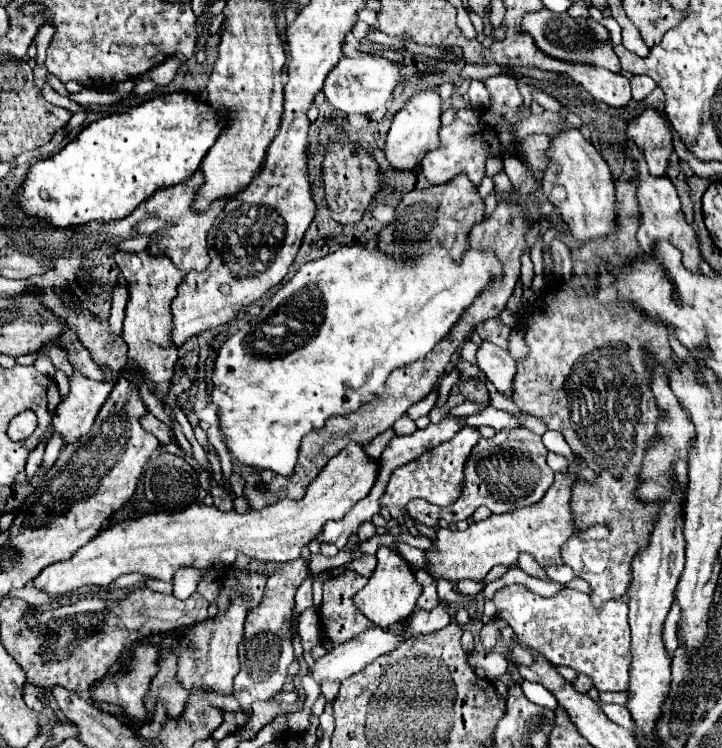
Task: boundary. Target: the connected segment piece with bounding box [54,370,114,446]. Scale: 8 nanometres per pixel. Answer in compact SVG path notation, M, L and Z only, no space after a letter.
M76 370L70 376L70 392L62 398L62 402L56 408L54 414L54 430L64 438L64 446L76 444L84 434L88 434L94 418L98 416L98 410L106 402L108 394L112 392L114 382L92 382L92 378L84 378L84 374L76 374Z

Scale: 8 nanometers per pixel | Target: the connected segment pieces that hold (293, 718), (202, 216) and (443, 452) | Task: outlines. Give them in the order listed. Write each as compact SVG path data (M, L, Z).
M300 710L300 712L294 712L294 714L288 714L288 728L292 732L302 732L306 730L308 726L308 710Z
M196 170L190 178L186 178L186 182L178 182L176 186L168 186L164 190L156 190L156 194L152 194L144 206L150 214L156 214L158 218L164 218L164 220L170 220L174 222L176 228L170 228L170 230L164 230L160 232L160 238L150 242L148 244L148 250L152 254L168 254L170 260L182 270L182 272L190 272L190 270L206 270L208 262L210 262L210 256L208 256L208 244L206 244L206 234L210 230L210 226L214 224L216 216L220 214L220 210L224 208L224 204L230 200L216 200L212 202L212 206L206 210L206 212L194 212L192 210L192 202L194 202L194 196L198 194L200 186L204 184L204 174L200 170Z
M462 426L452 440L442 442L440 446L424 452L416 460L396 468L392 478L390 478L390 482L388 482L386 494L380 498L380 504L386 506L390 510L390 514L392 514L392 518L396 518L400 524L404 524L406 504L410 500L414 500L414 498L424 498L424 500L428 500L428 502L432 502L436 506L452 504L460 496L460 488L462 488L462 480L464 480L464 474L462 474L464 462L466 462L470 450L474 448L474 444L480 438L482 436L480 436L478 428Z

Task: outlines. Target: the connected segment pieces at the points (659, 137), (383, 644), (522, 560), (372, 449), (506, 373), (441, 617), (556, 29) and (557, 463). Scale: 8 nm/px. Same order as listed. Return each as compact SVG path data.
M650 108L634 118L626 130L634 144L644 152L650 172L654 176L662 176L674 152L672 128L668 126L666 118Z
M370 628L358 638L340 644L338 648L316 660L308 674L318 684L322 684L324 680L346 680L348 676L374 662L378 656L394 650L402 640L402 636L390 634L380 628Z
M520 554L520 558L518 558L518 566L520 566L526 574L530 574L530 576L534 576L534 578L548 580L548 576L546 576L546 574L538 574L538 570L540 570L538 562L536 562L536 560L532 560L528 554Z
M388 428L388 430L386 430L386 432L382 432L380 436L376 436L368 446L364 446L366 454L368 454L370 458L380 458L382 450L386 448L386 444L388 444L392 438L394 438L394 432Z
M482 340L476 352L476 360L478 360L478 366L484 370L484 374L488 376L488 380L500 392L504 392L506 396L512 396L512 378L516 374L516 364L508 356L508 352L498 348L492 342Z
M438 604L434 610L414 610L408 628L412 634L430 634L448 624L450 624L450 606Z
M540 10L534 14L526 14L522 20L522 30L530 32L538 48L542 48L548 56L568 60L568 62L580 62L580 64L592 64L608 68L610 72L620 74L620 60L612 50L610 34L604 26L600 26L596 20L582 20L582 18L570 18L566 12L554 14L550 10Z
M548 452L548 464L554 472L564 472L568 468L568 460L560 454L554 454L554 452Z

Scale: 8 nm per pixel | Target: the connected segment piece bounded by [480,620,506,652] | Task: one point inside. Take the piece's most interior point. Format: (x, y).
(489, 635)

